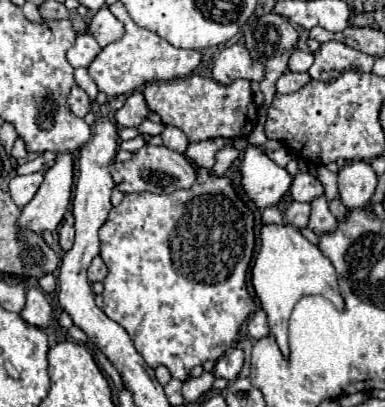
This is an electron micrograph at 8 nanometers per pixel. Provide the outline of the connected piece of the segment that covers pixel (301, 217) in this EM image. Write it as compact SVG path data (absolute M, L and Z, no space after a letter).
M293 200L285 208L285 218L295 228L305 228L309 222L309 214L311 214L311 204L301 204Z

